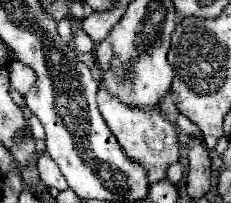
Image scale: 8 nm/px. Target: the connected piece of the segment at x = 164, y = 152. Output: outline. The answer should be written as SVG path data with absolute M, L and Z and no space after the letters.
M103 81L97 91L97 103L99 103L99 111L101 111L103 119L107 121L113 135L119 139L119 145L123 147L123 151L127 151L127 155L131 155L131 159L135 159L137 163L143 163L143 167L147 167L147 175L149 175L151 183L165 179L167 167L171 163L179 161L179 149L181 149L177 129L167 119L167 115L159 107L139 109L139 107L129 107L125 103L121 103L115 95L111 95L107 91Z

